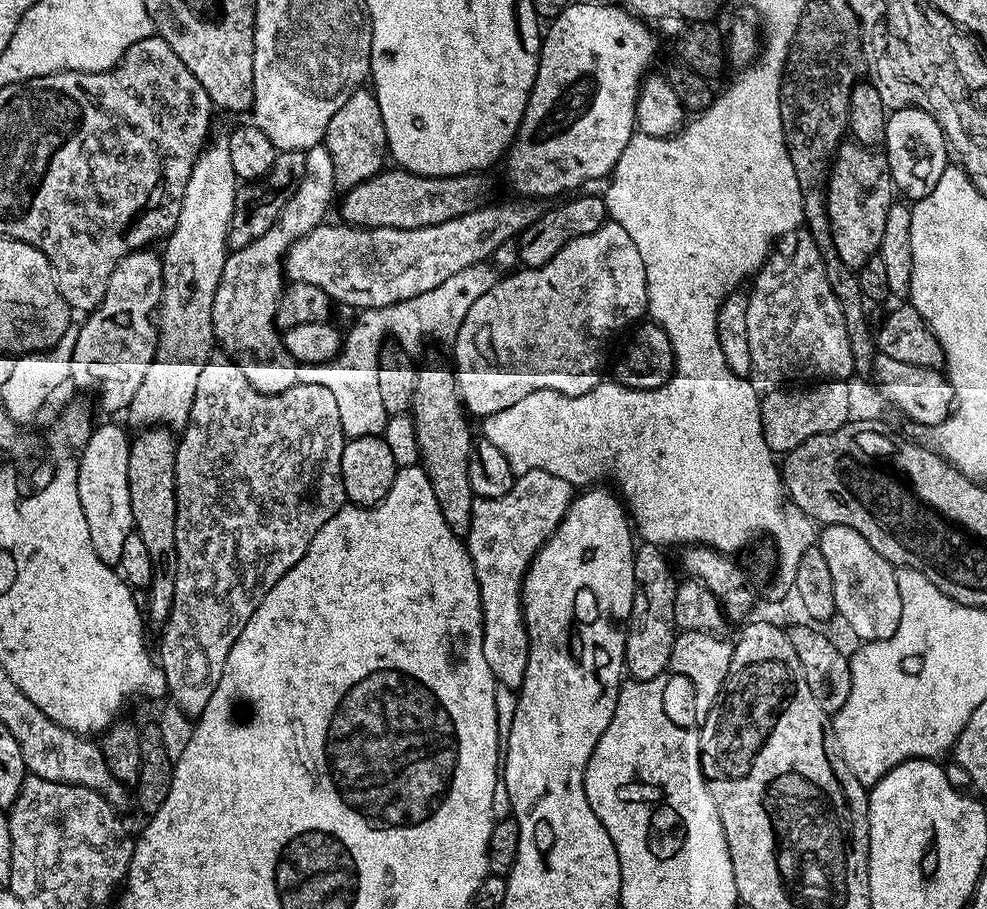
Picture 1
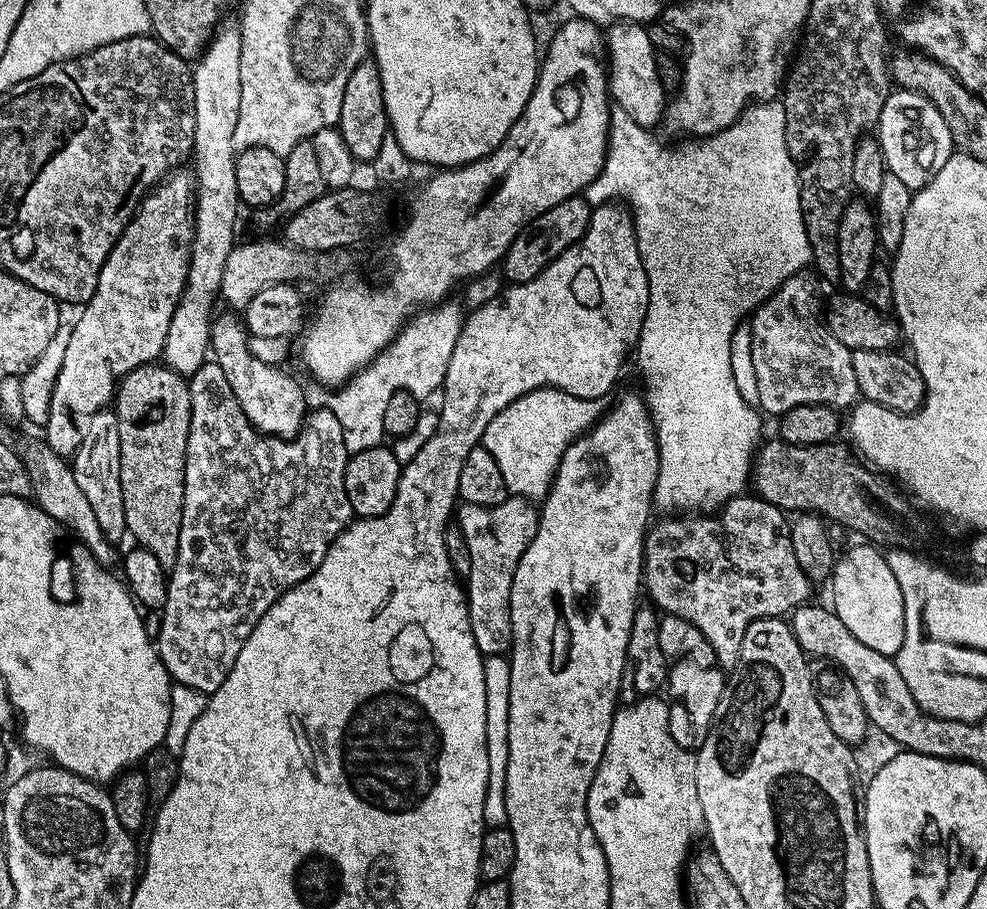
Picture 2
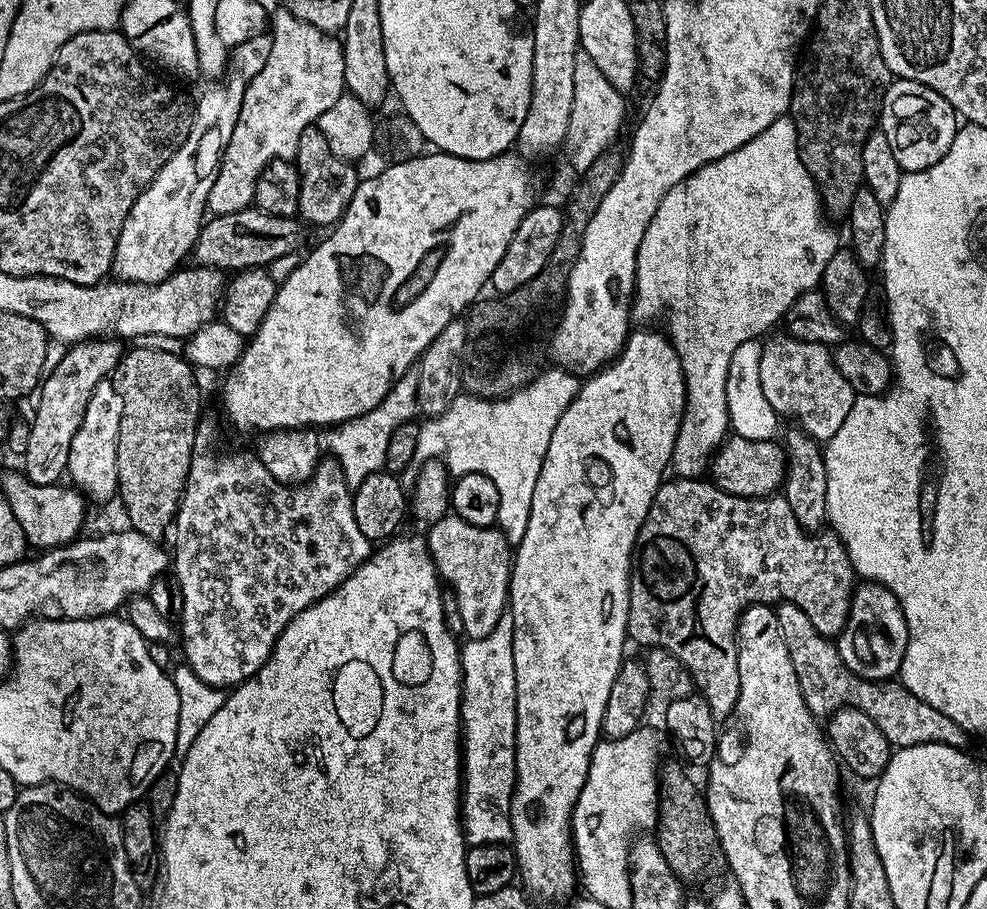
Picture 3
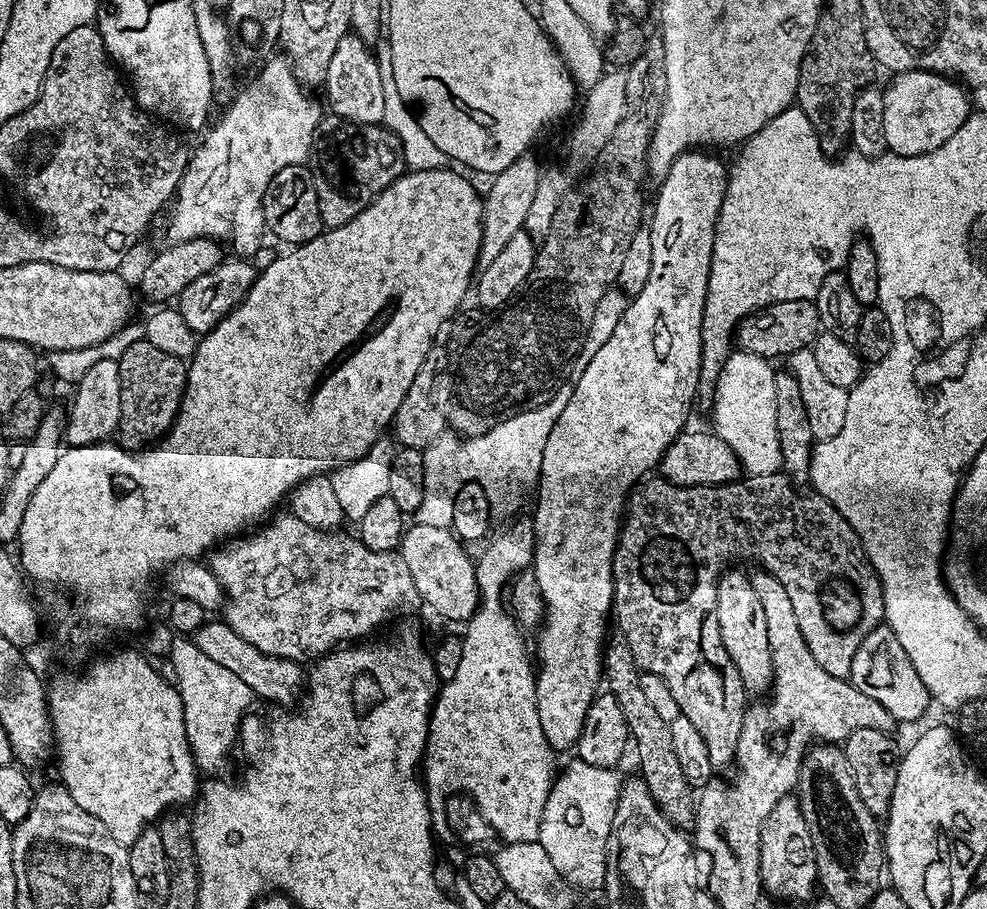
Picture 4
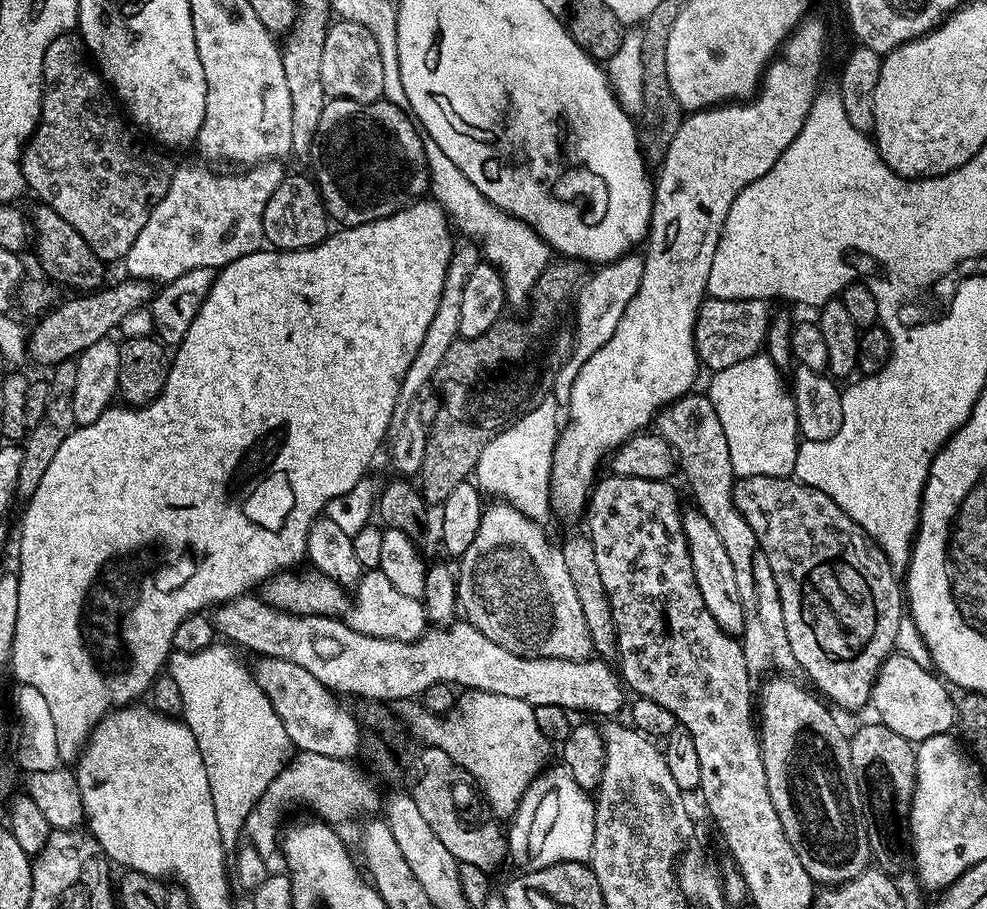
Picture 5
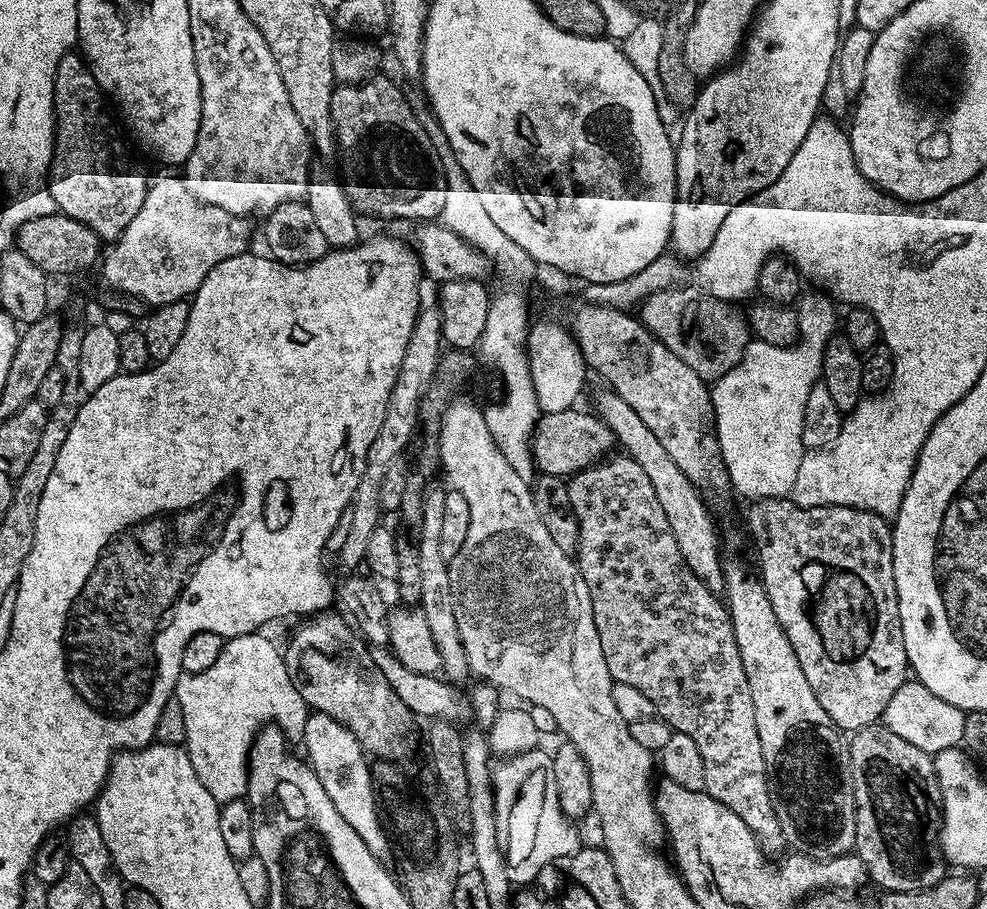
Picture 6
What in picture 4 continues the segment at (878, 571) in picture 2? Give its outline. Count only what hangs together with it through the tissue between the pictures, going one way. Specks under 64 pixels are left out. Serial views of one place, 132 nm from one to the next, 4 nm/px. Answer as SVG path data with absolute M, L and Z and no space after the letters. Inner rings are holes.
M886 622L862 638L862 646L858 646L858 654L854 654L850 679L862 694L874 698L874 702L882 702L890 714L900 712L900 704L908 704L908 708L912 708L912 704L930 704L926 686L922 686L922 678L918 678L918 670L914 670L914 662L906 658L906 650L902 650L898 634L894 634Z

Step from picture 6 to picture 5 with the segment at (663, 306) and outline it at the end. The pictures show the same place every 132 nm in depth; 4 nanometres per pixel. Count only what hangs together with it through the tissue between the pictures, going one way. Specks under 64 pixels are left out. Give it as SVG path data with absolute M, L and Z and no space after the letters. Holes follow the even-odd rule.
M705 297L696 316L695 326L696 354L701 365L709 371L721 372L737 362L759 355L767 343L771 313L769 303L760 299Z

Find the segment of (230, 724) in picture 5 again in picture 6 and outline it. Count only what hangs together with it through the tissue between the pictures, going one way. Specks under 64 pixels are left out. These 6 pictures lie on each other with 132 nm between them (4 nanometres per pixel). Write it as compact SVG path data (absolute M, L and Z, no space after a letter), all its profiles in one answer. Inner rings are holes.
M252 632L225 639L222 654L218 654L214 666L202 670L202 674L184 672L176 683L174 700L180 703L180 716L184 719L183 743L188 749L190 762L194 762L198 778L202 778L202 786L214 794L219 805L239 800L247 793L248 755L252 749L252 739L264 725L275 724L283 730L284 737L290 742L304 739L310 715L309 706L290 680L281 645L276 645L270 637L264 635L262 632Z

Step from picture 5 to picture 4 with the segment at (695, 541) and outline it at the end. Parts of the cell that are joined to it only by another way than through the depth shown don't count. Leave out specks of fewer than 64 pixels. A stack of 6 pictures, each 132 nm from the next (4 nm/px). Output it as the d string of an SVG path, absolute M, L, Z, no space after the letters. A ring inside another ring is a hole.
M725 571L718 582L718 630L722 634L722 646L726 646L726 654L730 654L730 662L734 662L738 678L742 678L745 693L767 693L772 686L774 662L770 654L770 637L766 634L766 613L762 610L758 594L754 594L749 573L732 571Z

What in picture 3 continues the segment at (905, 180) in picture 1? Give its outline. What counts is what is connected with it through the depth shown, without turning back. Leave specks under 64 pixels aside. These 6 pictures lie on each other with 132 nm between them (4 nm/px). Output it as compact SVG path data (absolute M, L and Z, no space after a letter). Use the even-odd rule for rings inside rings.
M893 79L884 92L884 101L880 103L878 128L886 134L890 141L890 150L894 150L894 158L898 158L898 166L904 172L917 172L934 166L950 150L950 142L954 142L954 134L958 127L955 110L942 94L930 90L930 86L919 84L916 80Z

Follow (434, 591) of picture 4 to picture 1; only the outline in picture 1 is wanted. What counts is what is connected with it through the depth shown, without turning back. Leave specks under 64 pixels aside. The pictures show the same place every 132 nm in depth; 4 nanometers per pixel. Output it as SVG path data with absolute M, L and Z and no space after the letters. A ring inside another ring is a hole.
M537 468L519 473L513 479L511 490L502 494L502 498L473 499L470 534L466 537L466 547L480 587L482 654L486 658L486 666L490 666L494 674L497 685L518 690L522 686L522 678L526 678L528 631L524 625L524 607L520 605L520 591L532 559L536 557L541 546L552 537L554 530L562 522L566 510L572 505L573 499L573 485Z

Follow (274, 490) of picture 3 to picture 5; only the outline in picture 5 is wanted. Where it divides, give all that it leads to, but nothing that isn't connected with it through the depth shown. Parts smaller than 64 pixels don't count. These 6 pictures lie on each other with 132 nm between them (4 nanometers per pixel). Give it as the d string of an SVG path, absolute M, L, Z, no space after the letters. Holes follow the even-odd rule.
M292 570L276 573L264 581L259 589L260 599L265 600L270 606L299 616L334 616L362 634L391 640L417 640L429 627L430 621L423 603L402 594L402 590L396 589L394 582L390 582L390 578L386 578L384 572L365 571L355 589L356 600L351 600L344 593L347 592L345 585L331 580L325 572L309 571L301 576L295 576L297 573Z

